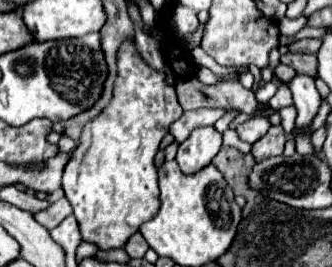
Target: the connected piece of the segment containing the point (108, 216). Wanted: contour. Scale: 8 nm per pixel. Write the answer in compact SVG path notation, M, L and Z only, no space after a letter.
M125 41L119 51L119 77L109 107L91 123L83 127L77 149L73 151L71 161L65 167L63 191L73 207L73 215L79 223L81 239L97 245L97 249L119 249L129 237L159 211L159 187L157 187L157 169L153 165L155 153L161 139L169 133L169 125L183 115L183 109L177 101L175 89L165 83L165 75L153 71L143 63L135 51L133 41Z

